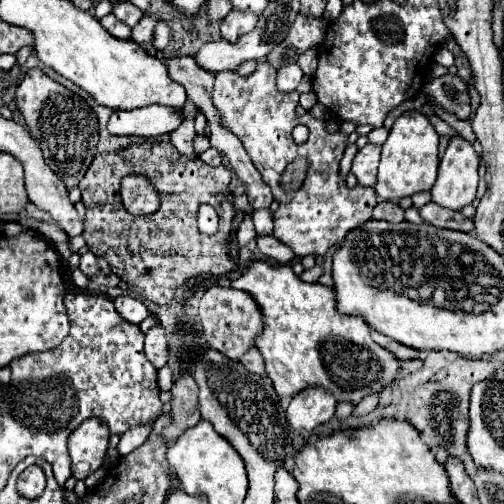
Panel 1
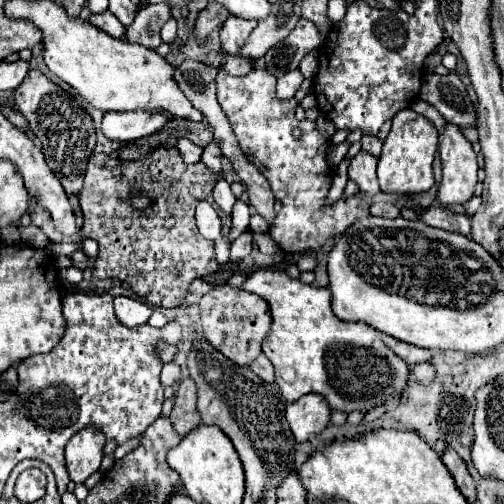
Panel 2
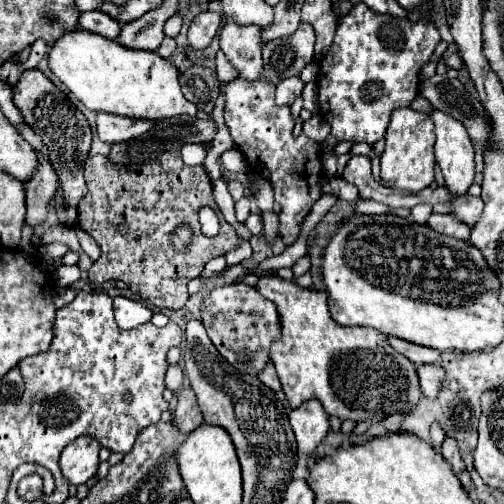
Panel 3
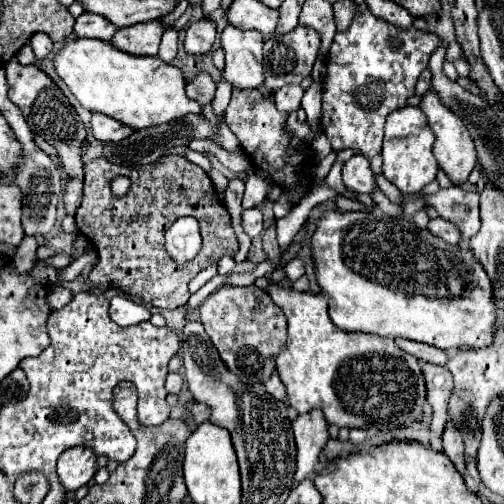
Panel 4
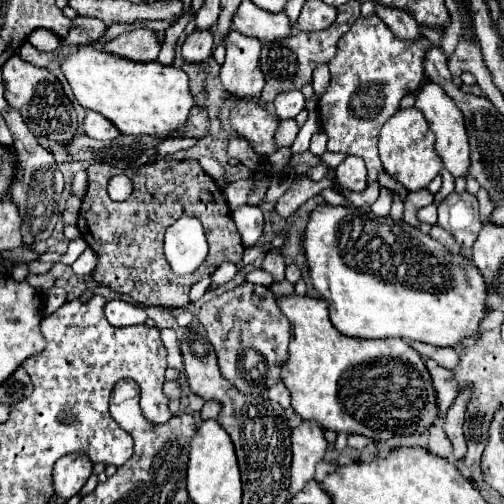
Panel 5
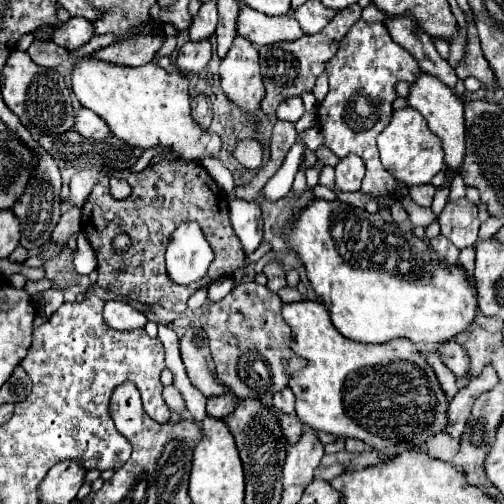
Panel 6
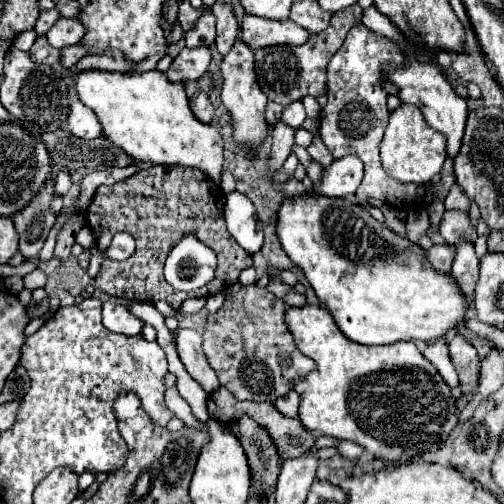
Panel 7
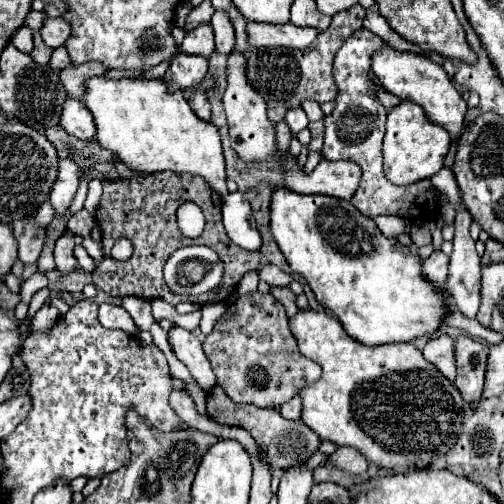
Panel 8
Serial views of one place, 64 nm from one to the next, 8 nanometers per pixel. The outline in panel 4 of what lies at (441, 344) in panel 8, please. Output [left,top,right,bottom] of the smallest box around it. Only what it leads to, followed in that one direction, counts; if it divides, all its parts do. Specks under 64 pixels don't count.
[422,362,452,436]

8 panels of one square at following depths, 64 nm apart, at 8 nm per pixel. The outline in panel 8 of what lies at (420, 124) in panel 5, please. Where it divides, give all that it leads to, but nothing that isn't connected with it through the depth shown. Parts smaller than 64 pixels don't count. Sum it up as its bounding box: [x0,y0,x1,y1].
[384,100,450,184]

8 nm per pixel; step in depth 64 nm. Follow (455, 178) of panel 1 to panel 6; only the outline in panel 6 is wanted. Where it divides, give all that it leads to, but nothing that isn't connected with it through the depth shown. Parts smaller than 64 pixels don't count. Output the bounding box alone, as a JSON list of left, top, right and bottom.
[406,72,464,170]

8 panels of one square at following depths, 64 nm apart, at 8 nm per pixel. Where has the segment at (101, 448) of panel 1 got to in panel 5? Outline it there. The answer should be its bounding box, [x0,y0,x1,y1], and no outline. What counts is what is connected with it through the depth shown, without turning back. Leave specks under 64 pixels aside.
[52,454,92,502]

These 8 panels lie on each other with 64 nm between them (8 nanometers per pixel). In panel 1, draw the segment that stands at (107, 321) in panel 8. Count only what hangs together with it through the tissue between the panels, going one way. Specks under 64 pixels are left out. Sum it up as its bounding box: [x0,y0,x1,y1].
[114,296,150,324]

